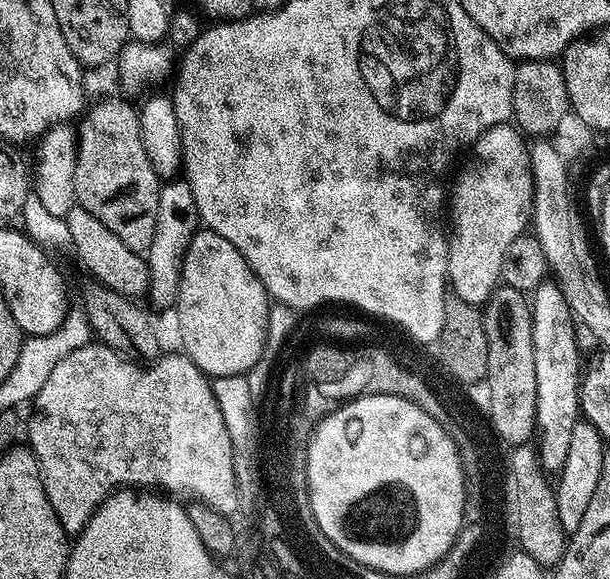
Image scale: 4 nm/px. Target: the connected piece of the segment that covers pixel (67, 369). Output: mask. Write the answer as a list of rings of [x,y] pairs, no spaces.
[[[101,343],[85,345],[76,351],[72,351],[72,355],[64,355],[64,359],[60,359],[60,363],[56,363],[56,368],[52,371],[52,375],[48,375],[48,379],[44,382],[44,387],[40,387],[40,391],[35,395],[32,408],[34,408],[34,414],[30,417],[30,442],[28,442],[28,448],[38,461],[38,466],[42,472],[44,491],[48,495],[48,503],[52,503],[52,511],[56,511],[56,519],[60,519],[60,523],[67,535],[81,533],[98,508],[106,502],[106,498],[115,491],[127,487],[137,487],[142,491],[161,491],[163,494],[173,495],[178,499],[191,497],[194,503],[199,506],[214,509],[216,512],[225,515],[232,514],[231,512],[237,507],[238,501],[240,505],[240,490],[237,487],[236,477],[233,473],[232,443],[229,442],[224,417],[222,417],[220,407],[214,398],[211,382],[208,380],[207,374],[203,373],[185,355],[179,355],[179,357],[164,355],[149,367],[141,367],[133,360],[127,359],[123,354],[117,353],[115,349],[109,349],[108,346]]]

